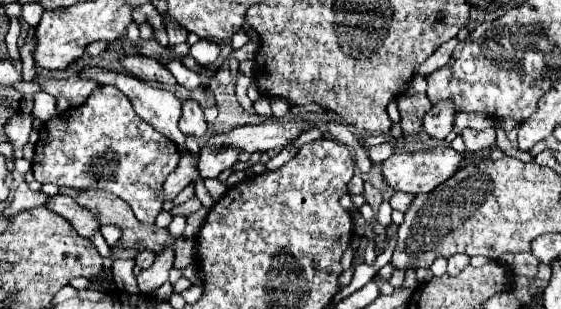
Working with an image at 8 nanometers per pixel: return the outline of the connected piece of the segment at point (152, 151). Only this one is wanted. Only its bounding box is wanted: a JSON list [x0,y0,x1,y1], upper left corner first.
[33,85,179,223]

